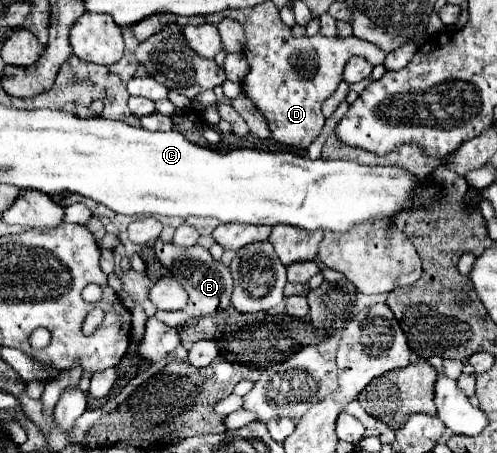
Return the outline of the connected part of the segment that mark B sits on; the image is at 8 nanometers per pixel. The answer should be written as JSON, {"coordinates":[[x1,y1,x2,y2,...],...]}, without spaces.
{"coordinates":[[161,239,155,241,153,245,155,257,161,265,165,265,175,279,179,279,179,283,185,287,185,291,189,293,189,301,187,307,181,311,157,311,157,319,161,319,163,323,171,325,171,327,179,327,181,323,189,321,189,319,197,319,203,315,213,315,219,311,225,311,231,305,231,293,233,293,233,277,229,273,229,267,219,263,217,259,211,257,211,253,201,247,201,245,193,245,193,247,177,247,175,243,165,243]]}

